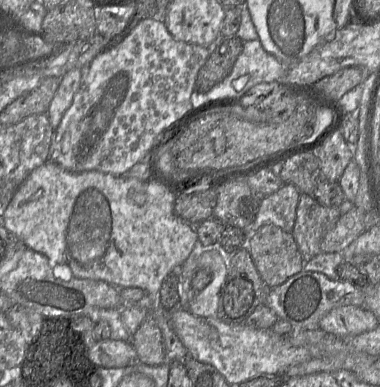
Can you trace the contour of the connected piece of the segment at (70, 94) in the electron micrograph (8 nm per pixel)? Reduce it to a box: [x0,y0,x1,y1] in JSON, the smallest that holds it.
[46,68,81,130]

